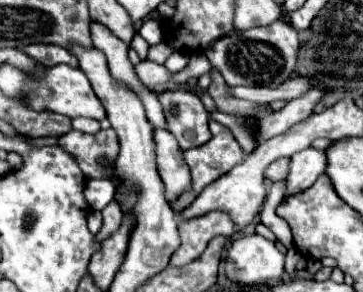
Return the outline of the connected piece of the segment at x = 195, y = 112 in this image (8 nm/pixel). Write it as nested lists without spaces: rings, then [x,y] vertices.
[[[164,91],[160,97],[168,131],[176,137],[182,151],[194,149],[210,141],[212,133],[208,129],[208,111],[202,101],[190,91]]]

